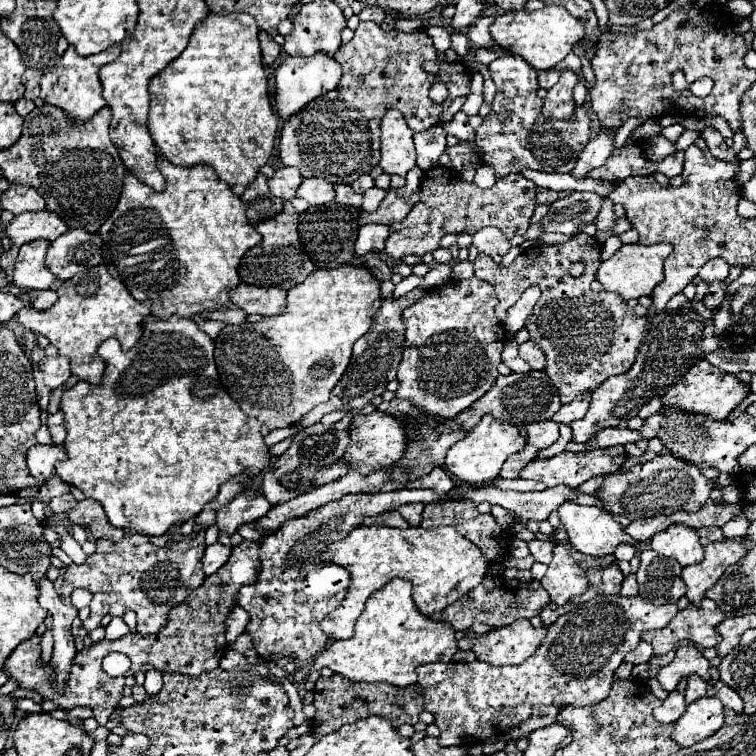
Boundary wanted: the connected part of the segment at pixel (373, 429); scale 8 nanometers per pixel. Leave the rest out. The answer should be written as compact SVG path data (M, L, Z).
M378 409L368 415L356 415L350 425L350 437L352 437L352 443L348 445L344 457L352 459L352 463L356 463L354 469L360 471L362 475L368 471L374 471L376 467L386 467L396 463L404 455L406 443L408 443L408 439L404 437L402 421Z

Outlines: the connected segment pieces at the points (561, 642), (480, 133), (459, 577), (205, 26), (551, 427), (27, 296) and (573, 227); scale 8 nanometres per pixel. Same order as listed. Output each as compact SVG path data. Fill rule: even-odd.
M604 595L590 599L588 603L560 615L550 627L528 661L520 665L506 665L506 667L492 667L482 661L474 663L424 663L418 665L418 685L424 693L424 709L434 715L434 725L440 729L438 743L442 747L462 745L466 739L474 739L484 743L488 739L500 737L514 727L526 723L532 717L534 709L542 709L548 705L592 705L608 697L614 671L624 661L624 655L630 653L638 643L640 635L650 629L666 627L678 607L674 603L668 605L654 605L648 599L636 597L622 597L622 595Z
M506 53L488 65L490 77L496 83L496 99L484 123L476 129L476 147L482 163L492 167L496 179L522 169L546 173L570 173L576 165L584 143L590 139L590 117L584 105L576 105L570 119L550 119L542 115L542 99L538 97L536 71L518 55Z
M360 525L346 539L332 543L324 553L324 561L342 565L350 573L350 589L346 599L320 623L322 631L330 639L352 637L366 599L394 577L408 579L414 585L412 597L422 615L434 615L466 595L470 589L478 587L488 569L488 561L482 551L472 541L456 533L454 527L390 529L386 525Z
M208 15L190 37L188 47L178 59L174 59L164 71L160 71L150 83L150 135L160 151L172 165L190 169L196 165L210 165L216 175L232 185L250 185L260 167L268 163L276 145L278 115L272 109L268 95L268 77L262 67L258 25L252 15Z
M554 421L530 423L526 425L525 433L530 445L534 445L538 450L546 449L558 439L558 423Z
M36 289L22 291L19 297L22 297L24 301L30 301L34 309L48 309L58 301L58 293L52 291L52 289L46 289L46 291L36 291Z
M574 191L564 199L558 199L548 207L548 213L540 219L540 223L530 225L526 231L526 239L538 239L542 233L554 231L554 233L564 233L564 235L574 235L578 233L584 225L594 223L598 211L602 209L604 197L596 193L580 193ZM544 223L544 231L540 225Z

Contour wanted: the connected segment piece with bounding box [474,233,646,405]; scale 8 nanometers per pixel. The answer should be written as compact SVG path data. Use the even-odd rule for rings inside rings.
M578 233L560 245L530 247L506 267L494 263L488 259L488 255L478 255L474 261L474 275L478 279L486 279L496 289L498 305L495 307L495 315L501 322L526 289L534 285L540 287L542 295L534 307L532 317L528 317L526 329L530 339L546 355L544 371L556 385L564 405L590 391L590 387L600 385L604 379L628 371L636 359L636 351L646 329L646 317L634 315L632 307L616 293L594 293L590 289L598 267L600 243L584 233ZM574 263L584 263L584 273L580 277L570 275L570 267Z

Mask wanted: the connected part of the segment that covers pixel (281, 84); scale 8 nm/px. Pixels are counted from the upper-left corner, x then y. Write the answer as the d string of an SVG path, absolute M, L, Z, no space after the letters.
M318 51L312 57L286 57L278 67L276 67L276 107L278 113L286 119L288 115L294 115L294 111L300 111L308 101L320 97L326 91L332 91L342 77L340 63L324 53Z

